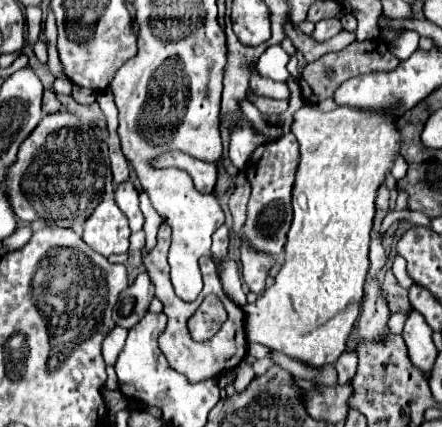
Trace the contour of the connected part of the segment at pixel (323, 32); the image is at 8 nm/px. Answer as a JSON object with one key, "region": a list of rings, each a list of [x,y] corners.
{"region":[[[331,18],[331,20],[321,20],[315,24],[315,32],[311,38],[315,38],[317,42],[325,42],[329,38],[333,38],[335,34],[339,34],[343,28],[341,28],[341,22],[339,18]]]}

